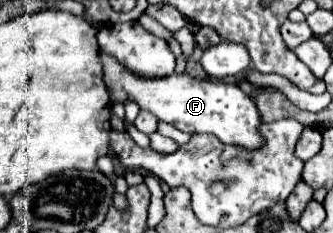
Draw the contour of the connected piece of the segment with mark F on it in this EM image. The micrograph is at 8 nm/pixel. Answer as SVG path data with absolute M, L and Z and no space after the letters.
M100 55L104 65L104 81L108 89L112 91L112 101L126 101L128 97L136 99L136 103L142 109L148 109L158 117L158 121L166 121L176 125L180 131L186 133L214 133L220 141L242 145L242 147L260 147L262 137L258 135L260 127L260 113L256 109L256 103L240 91L234 83L222 83L222 81L206 81L206 79L194 79L188 73L172 73L164 79L146 79L138 77L132 71L128 71L124 65L120 65L110 55Z

